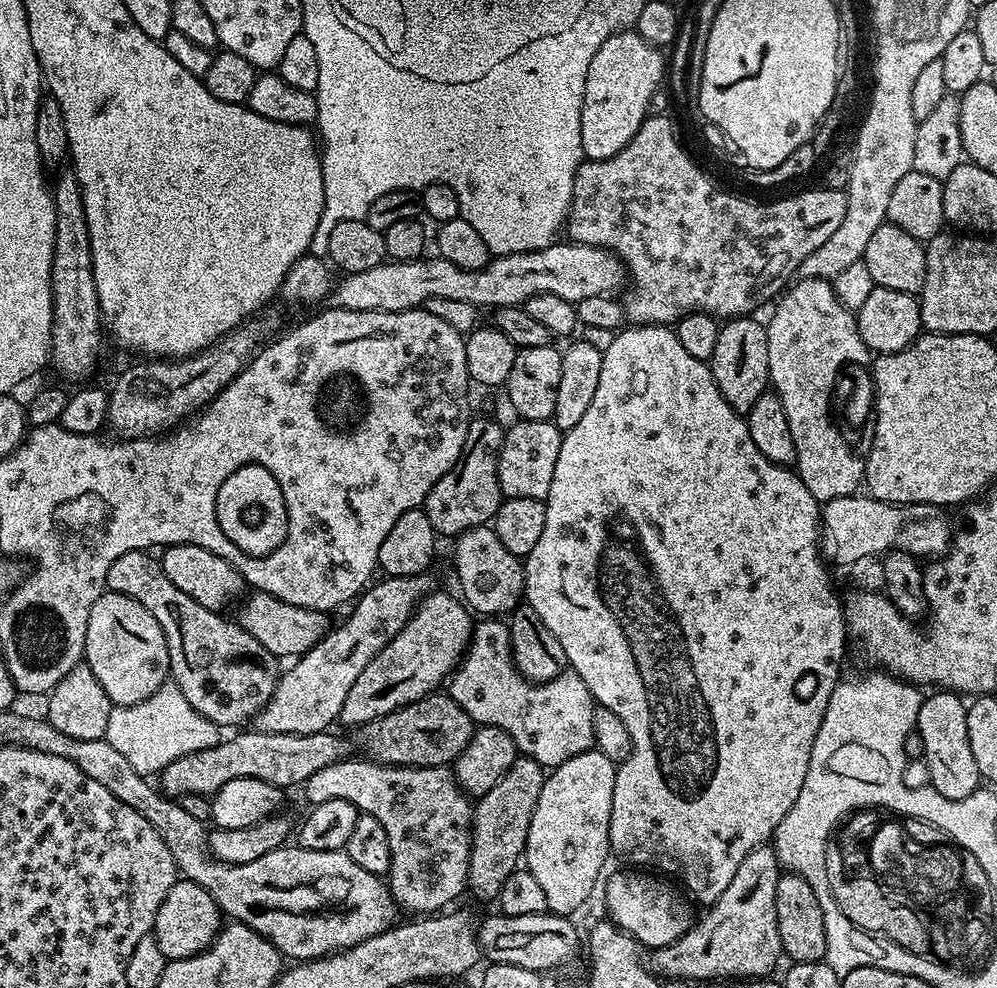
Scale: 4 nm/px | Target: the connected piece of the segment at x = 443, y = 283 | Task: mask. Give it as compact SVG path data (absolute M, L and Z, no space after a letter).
M553 242L542 250L510 254L492 258L482 269L463 269L453 262L441 258L421 258L407 262L385 262L374 266L374 270L350 272L343 277L344 281L337 283L330 293L330 304L334 308L358 310L359 312L401 312L411 308L427 305L430 298L455 298L457 302L470 302L477 309L495 310L498 308L514 308L522 306L530 298L538 294L558 294L558 298L566 298L572 304L577 304L582 298L594 298L615 293L615 288L623 289L626 284L626 269L610 248L599 248L589 244L575 242Z

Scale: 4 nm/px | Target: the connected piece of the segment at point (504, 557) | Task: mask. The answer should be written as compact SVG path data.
M495 527L471 528L455 537L456 580L460 583L459 595L473 613L484 618L496 618L511 613L524 595L524 566L521 557L510 554L502 546Z

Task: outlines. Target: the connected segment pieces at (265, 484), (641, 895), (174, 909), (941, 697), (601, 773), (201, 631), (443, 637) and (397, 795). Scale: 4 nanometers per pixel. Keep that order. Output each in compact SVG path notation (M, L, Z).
M246 460L240 462L234 470L230 470L216 488L214 498L220 498L220 522L226 532L246 550L266 552L282 538L284 510L276 484L280 484L280 478L272 470L272 466L264 464L262 460Z
M640 870L628 871L632 872L616 872L602 884L604 904L608 907L607 915L612 923L623 932L630 933L648 950L674 943L694 923L694 915L688 909L689 901L684 901L670 885L663 884L659 875L645 874Z
M178 878L174 886L170 886L166 898L162 898L162 906L158 906L151 935L156 937L158 950L162 950L166 959L181 960L207 950L216 941L216 935L220 933L221 927L222 913L214 898L210 898L210 894L202 890L202 886Z
M951 690L933 691L933 696L925 695L920 701L915 731L920 732L920 744L924 747L924 760L928 763L930 786L942 794L942 798L957 800L974 794L981 787L978 766L970 751L970 734L966 734L965 701Z
M589 750L578 754L574 758L570 758L566 762L562 762L556 768L551 769L545 775L544 785L542 786L542 794L538 794L538 806L534 806L534 814L530 818L530 834L526 838L526 846L524 847L523 863L526 865L530 874L534 874L534 879L542 885L542 890L546 893L546 902L548 903L548 911L558 915L571 917L572 912L576 912L588 899L592 896L592 891L597 891L598 885L601 883L602 875L600 871L604 868L604 863L610 857L610 849L608 839L610 838L610 806L614 802L614 778L616 777L617 765L610 762L610 758L606 758L606 754L595 750Z
M147 551L127 552L122 554L122 558L114 558L114 566L110 566L110 574L106 574L106 582L107 591L134 598L134 602L146 606L146 610L158 618L158 626L162 626L170 654L168 671L171 683L176 684L178 690L186 694L186 702L190 702L190 706L194 706L194 710L198 710L198 714L210 722L224 730L247 725L244 723L255 718L264 709L268 699L276 693L276 684L282 671L281 665L276 665L279 664L277 657L272 656L270 650L266 650L266 646L259 644L250 634L246 634L246 630L242 630L235 619L228 617L227 620L227 615L212 612L206 606L198 606L190 594L182 594L182 590L178 590L178 586L166 578L166 570L162 570L155 555Z
M439 590L429 592L413 608L406 626L402 626L402 630L398 630L398 634L394 634L394 638L390 638L390 642L366 662L366 670L358 674L354 686L350 686L350 694L346 694L346 702L342 702L341 725L355 729L368 724L421 700L423 696L433 695L439 689L436 687L440 683L441 687L451 677L468 651L474 627L473 613L453 596Z
M345 758L334 762L330 766L322 766L322 770L317 770L315 774L310 774L308 780L302 785L304 796L309 801L309 805L315 806L322 802L330 802L331 800L345 800L353 804L355 808L365 816L373 816L378 818L378 822L382 822L382 827L386 829L386 838L390 838L390 850L392 857L390 858L390 870L386 877L388 891L391 892L393 900L401 909L404 908L408 914L436 914L441 910L447 909L451 900L459 898L463 892L469 887L468 882L468 860L472 856L472 814L474 811L473 801L467 792L460 787L455 775L447 767L442 768L400 768L396 764L377 764L371 758L359 758L360 760L352 760L353 758Z

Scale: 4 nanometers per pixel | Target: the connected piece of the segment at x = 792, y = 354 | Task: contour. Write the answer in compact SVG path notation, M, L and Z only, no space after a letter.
M797 279L776 302L772 317L766 320L768 349L770 350L768 379L771 391L776 393L776 397L780 399L786 410L786 422L790 425L790 438L794 438L794 450L796 451L794 471L817 502L857 495L865 483L864 460L856 457L855 450L844 441L839 426L832 421L833 392L836 388L836 381L841 377L841 372L849 364L864 366L870 360L870 353L866 342L862 342L862 334L856 325L853 309L845 308L836 296L836 291L832 289L831 283L826 280Z

